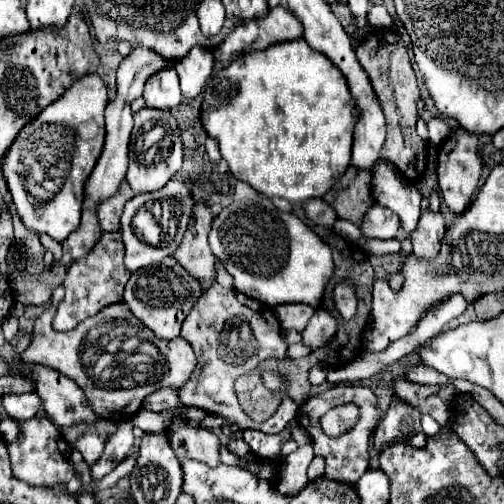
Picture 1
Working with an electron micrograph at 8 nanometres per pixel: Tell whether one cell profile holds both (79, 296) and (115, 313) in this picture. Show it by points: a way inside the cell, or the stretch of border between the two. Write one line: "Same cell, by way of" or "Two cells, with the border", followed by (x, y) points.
Two cells, with the border (63, 285), (65, 296), (58, 306), (53, 321), (53, 327), (57, 331), (67, 332), (73, 330), (80, 322), (95, 316), (102, 308), (123, 301)

